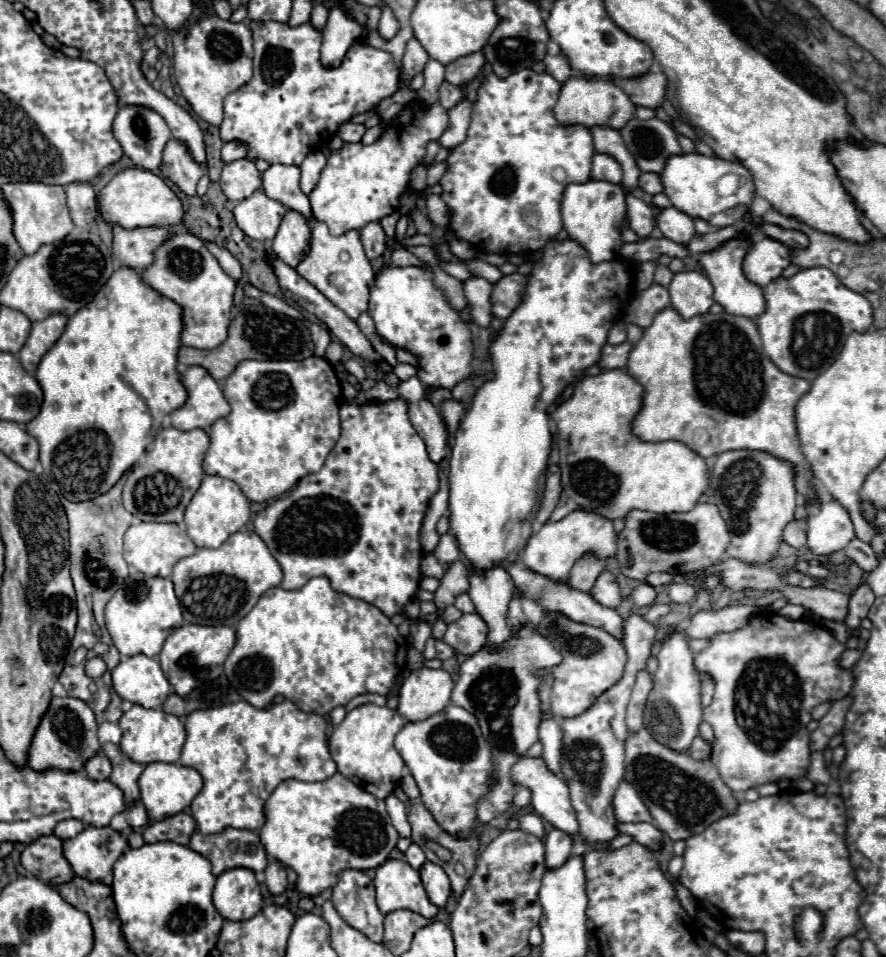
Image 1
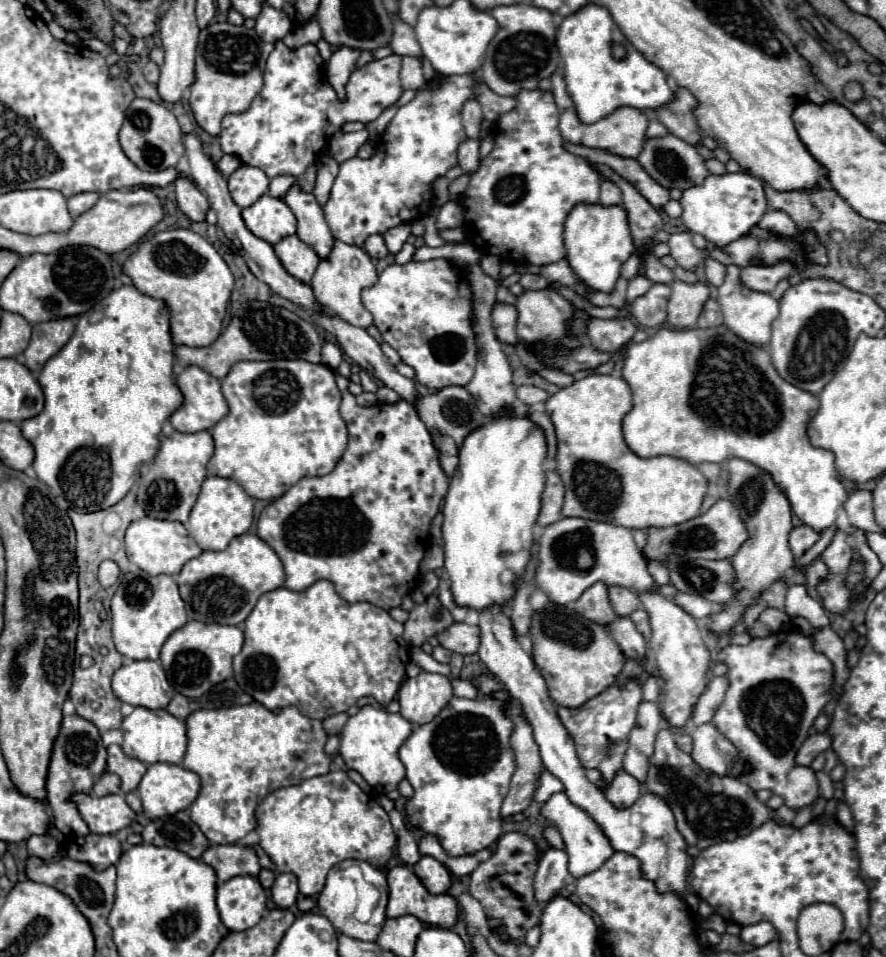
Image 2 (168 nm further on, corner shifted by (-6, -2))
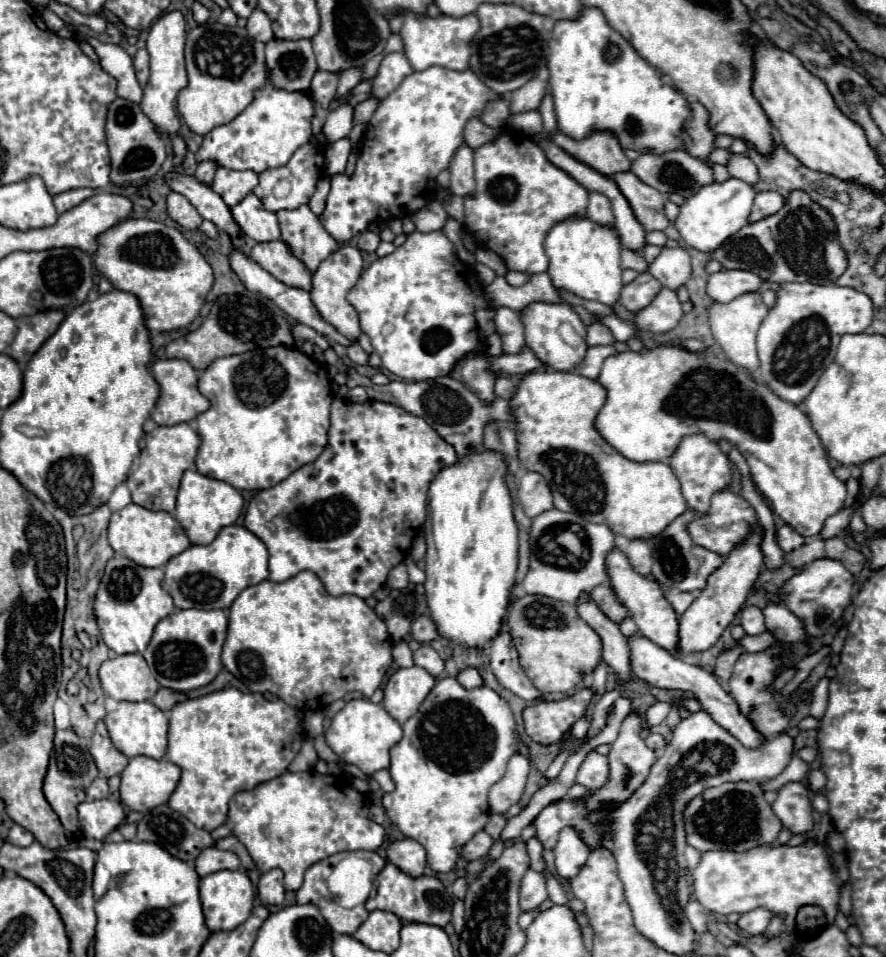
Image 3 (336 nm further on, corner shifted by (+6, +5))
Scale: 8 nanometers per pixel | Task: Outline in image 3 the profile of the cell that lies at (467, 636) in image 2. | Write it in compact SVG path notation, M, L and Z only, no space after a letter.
M420 615L414 623L412 623L412 629L410 629L412 637L420 643L428 643L428 641L434 641L434 639L440 639L440 633L436 629L436 623L432 623L432 619L428 615Z

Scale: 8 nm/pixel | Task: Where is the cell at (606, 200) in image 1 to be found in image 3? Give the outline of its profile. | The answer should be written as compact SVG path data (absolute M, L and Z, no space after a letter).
M570 217L556 223L546 235L544 249L550 257L548 275L554 287L572 291L578 297L594 299L604 305L614 305L622 291L620 269L620 239L612 227L600 227L588 217Z

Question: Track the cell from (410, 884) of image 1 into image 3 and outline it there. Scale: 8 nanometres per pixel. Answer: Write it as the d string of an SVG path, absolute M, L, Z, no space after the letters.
M386 863L386 867L378 873L378 891L374 897L366 901L366 909L384 909L396 913L402 921L416 921L416 923L426 923L426 925L436 925L444 927L450 923L452 917L452 905L446 895L446 887L432 875L422 875L418 879L402 873L396 865Z

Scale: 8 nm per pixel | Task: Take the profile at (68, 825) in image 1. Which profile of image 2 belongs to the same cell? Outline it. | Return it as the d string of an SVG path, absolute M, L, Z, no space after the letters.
M66 716L62 720L62 728L60 734L54 742L54 752L52 752L52 760L50 760L50 770L48 770L48 782L46 782L46 790L48 790L48 806L52 810L52 818L54 818L54 826L66 834L66 836L86 836L88 834L88 826L82 820L76 804L72 800L68 800L72 794L90 794L94 782L106 772L106 748L102 746L98 728L80 718L80 716Z

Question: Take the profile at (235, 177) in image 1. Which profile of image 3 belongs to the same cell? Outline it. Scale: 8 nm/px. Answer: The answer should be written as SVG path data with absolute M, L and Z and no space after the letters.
M218 167L212 189L224 199L228 207L240 203L258 183L258 175L254 171L234 171L226 167Z

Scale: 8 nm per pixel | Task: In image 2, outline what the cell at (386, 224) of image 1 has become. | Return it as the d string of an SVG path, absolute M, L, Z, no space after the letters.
M400 224L400 226L384 232L384 240L386 240L386 246L392 256L396 256L402 250L402 244L406 242L408 234L410 234L410 224Z

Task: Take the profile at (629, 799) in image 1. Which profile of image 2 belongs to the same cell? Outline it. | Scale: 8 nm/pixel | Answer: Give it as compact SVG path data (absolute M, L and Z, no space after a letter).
M624 770L616 772L616 776L608 782L606 790L604 780L600 782L600 788L614 806L632 806L632 802L636 802L636 798L640 796L640 782L636 782L636 778L632 778Z

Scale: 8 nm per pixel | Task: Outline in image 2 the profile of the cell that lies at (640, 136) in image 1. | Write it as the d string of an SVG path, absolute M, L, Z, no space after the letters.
M668 134L664 138L650 138L644 142L642 154L638 158L638 164L664 188L678 188L678 190L688 190L692 186L700 186L704 178L710 174L704 158L698 154L698 150L684 140Z

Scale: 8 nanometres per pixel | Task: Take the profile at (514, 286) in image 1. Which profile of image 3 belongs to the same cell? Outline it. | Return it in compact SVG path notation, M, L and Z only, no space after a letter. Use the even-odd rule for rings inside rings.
M534 301L520 311L520 319L522 319L522 325L524 325L526 345L536 353L536 357L546 367L554 367L558 371L574 371L582 363L582 357L588 349L588 345L586 345L586 325L582 323L582 319L578 317L578 313L574 311L572 305ZM562 327L570 327L570 339L564 337L564 333L560 331Z

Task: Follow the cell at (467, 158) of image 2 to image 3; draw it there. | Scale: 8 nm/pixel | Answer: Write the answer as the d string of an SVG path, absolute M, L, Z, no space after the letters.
M464 143L456 149L448 171L450 175L450 193L468 195L474 191L474 151L472 147L464 147Z

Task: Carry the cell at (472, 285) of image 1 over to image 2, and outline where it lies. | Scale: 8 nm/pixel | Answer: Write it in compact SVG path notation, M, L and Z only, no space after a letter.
M496 304L492 310L492 322L494 322L494 332L500 342L506 344L518 344L518 334L516 334L516 308L510 304Z

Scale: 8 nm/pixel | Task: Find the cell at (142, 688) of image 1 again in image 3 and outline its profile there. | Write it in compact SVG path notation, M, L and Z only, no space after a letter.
M140 653L118 655L116 659L104 661L100 681L104 693L118 701L148 701L160 687L156 679L152 679Z

